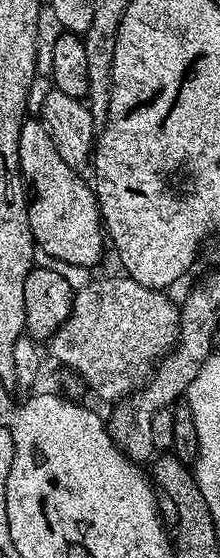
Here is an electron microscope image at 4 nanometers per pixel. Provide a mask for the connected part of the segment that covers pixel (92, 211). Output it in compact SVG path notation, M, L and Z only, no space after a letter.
M37 118L26 119L19 134L19 162L21 175L31 189L29 225L40 251L63 262L92 269L101 260L101 251L107 248L107 237L101 222L97 197L78 169L67 166L49 136L49 130Z

